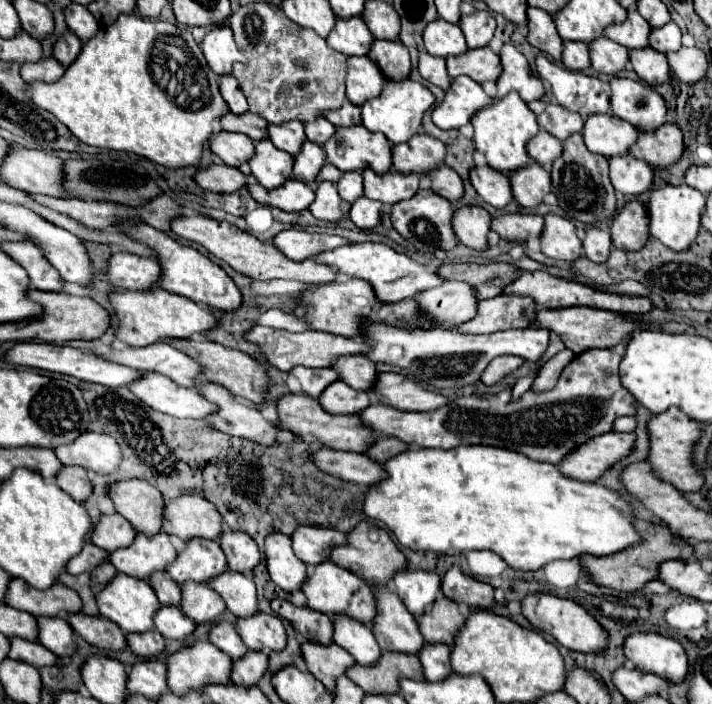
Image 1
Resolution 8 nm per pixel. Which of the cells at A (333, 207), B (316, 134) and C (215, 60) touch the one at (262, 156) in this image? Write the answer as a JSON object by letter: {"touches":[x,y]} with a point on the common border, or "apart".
{"A":"apart","B":"apart","C":"apart"}

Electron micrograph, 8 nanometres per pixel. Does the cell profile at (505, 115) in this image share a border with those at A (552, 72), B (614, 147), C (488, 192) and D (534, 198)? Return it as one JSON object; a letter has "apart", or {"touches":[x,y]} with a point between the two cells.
{"A":"apart","B":"apart","C":{"touches":[494,168]},"D":{"touches":[521,168]}}

